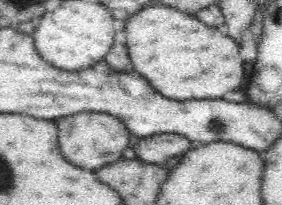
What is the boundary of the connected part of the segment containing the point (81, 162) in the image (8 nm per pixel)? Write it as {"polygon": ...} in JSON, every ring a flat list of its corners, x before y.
{"polygon":[[83,111,55,120,60,133,60,149,64,157,76,167,94,171,123,158,124,149,133,143,133,135,126,125,113,115,104,112]]}

